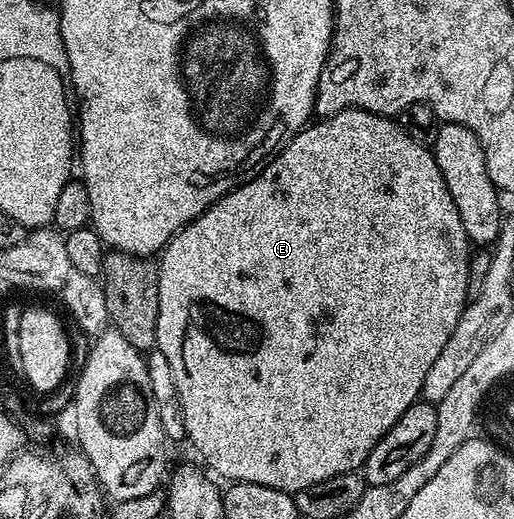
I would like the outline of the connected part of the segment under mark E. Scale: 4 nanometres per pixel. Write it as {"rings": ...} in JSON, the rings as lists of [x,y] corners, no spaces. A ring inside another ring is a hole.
{"rings":[[[347,108],[336,112],[331,118],[311,121],[305,130],[295,134],[253,178],[249,178],[247,182],[243,182],[232,192],[228,192],[223,198],[213,202],[204,213],[196,216],[177,234],[172,235],[170,243],[160,251],[160,257],[156,262],[160,288],[160,304],[156,316],[156,349],[164,352],[164,356],[168,356],[168,364],[176,380],[176,392],[180,396],[180,408],[184,412],[186,438],[202,453],[203,460],[207,462],[205,465],[219,479],[230,478],[226,480],[231,483],[264,484],[268,488],[276,488],[291,496],[297,490],[312,488],[312,484],[320,484],[320,480],[332,480],[332,476],[361,471],[370,449],[384,437],[388,428],[392,428],[392,424],[396,424],[396,420],[400,420],[400,416],[404,416],[404,412],[412,403],[419,401],[424,376],[428,376],[428,368],[432,368],[436,356],[440,356],[444,344],[448,344],[448,336],[452,336],[452,332],[456,329],[462,309],[466,307],[468,295],[472,290],[470,249],[472,249],[472,243],[464,232],[464,224],[460,224],[460,212],[456,212],[456,204],[452,204],[452,192],[448,192],[448,184],[444,184],[444,176],[436,164],[433,149],[416,144],[416,140],[412,140],[412,136],[408,136],[408,132],[404,132],[404,128],[400,128],[393,117],[373,114],[367,110]]]}

